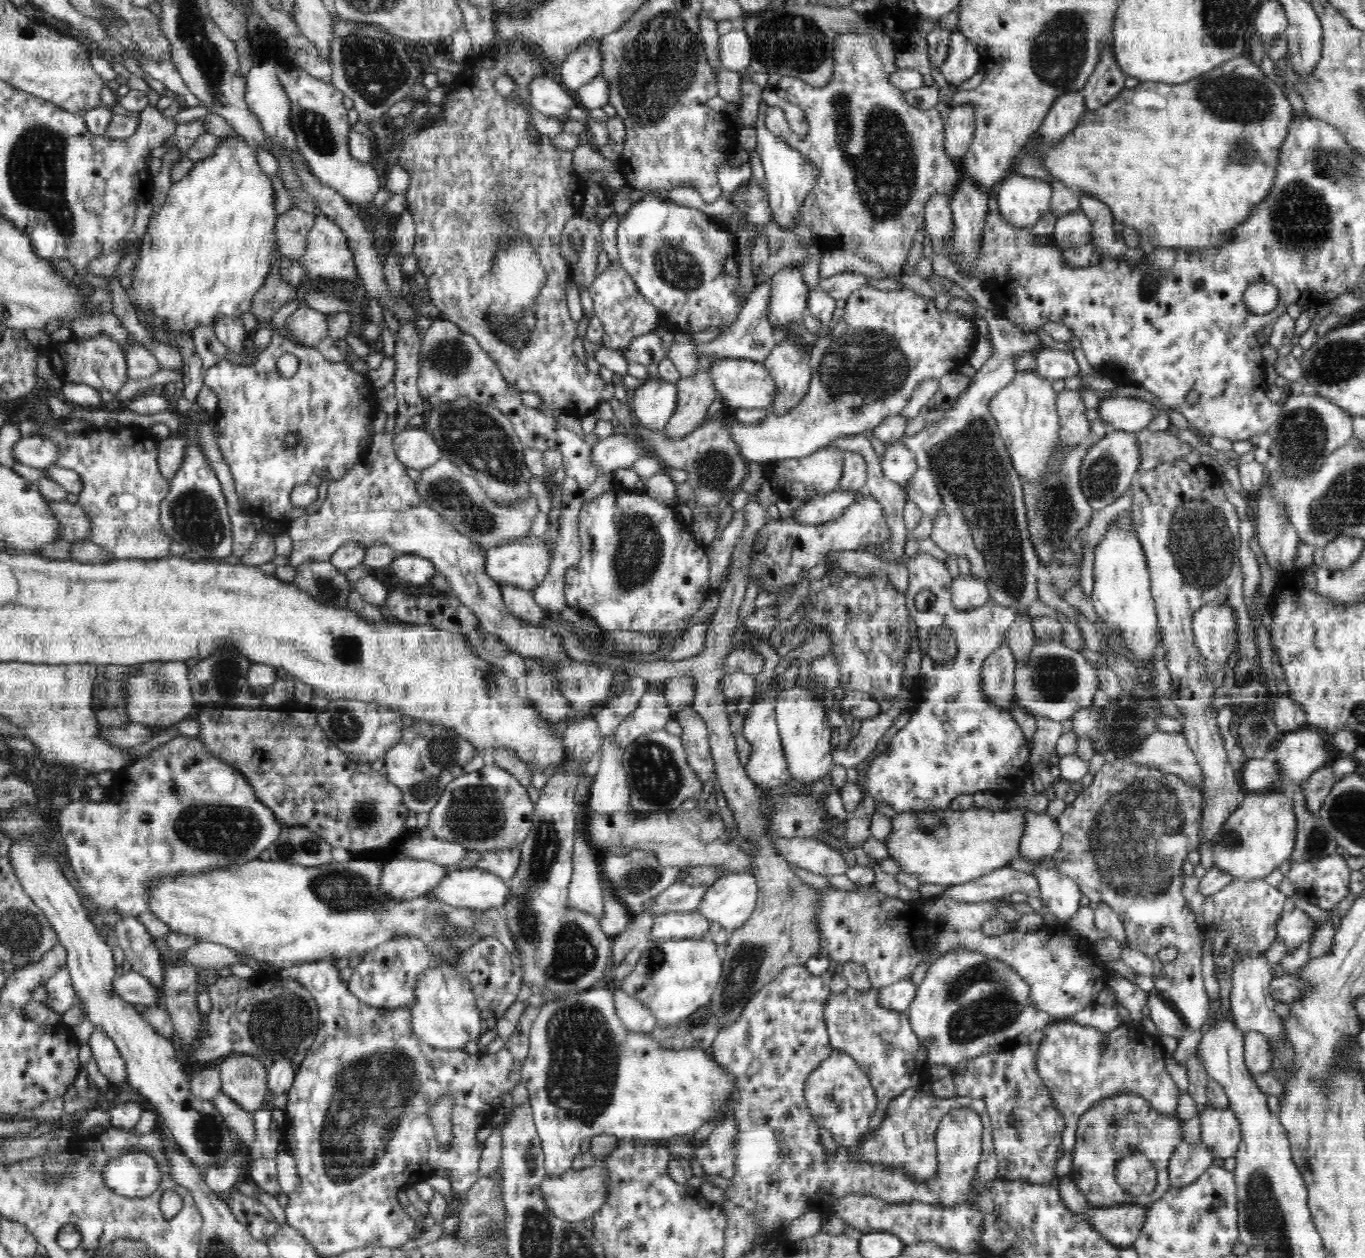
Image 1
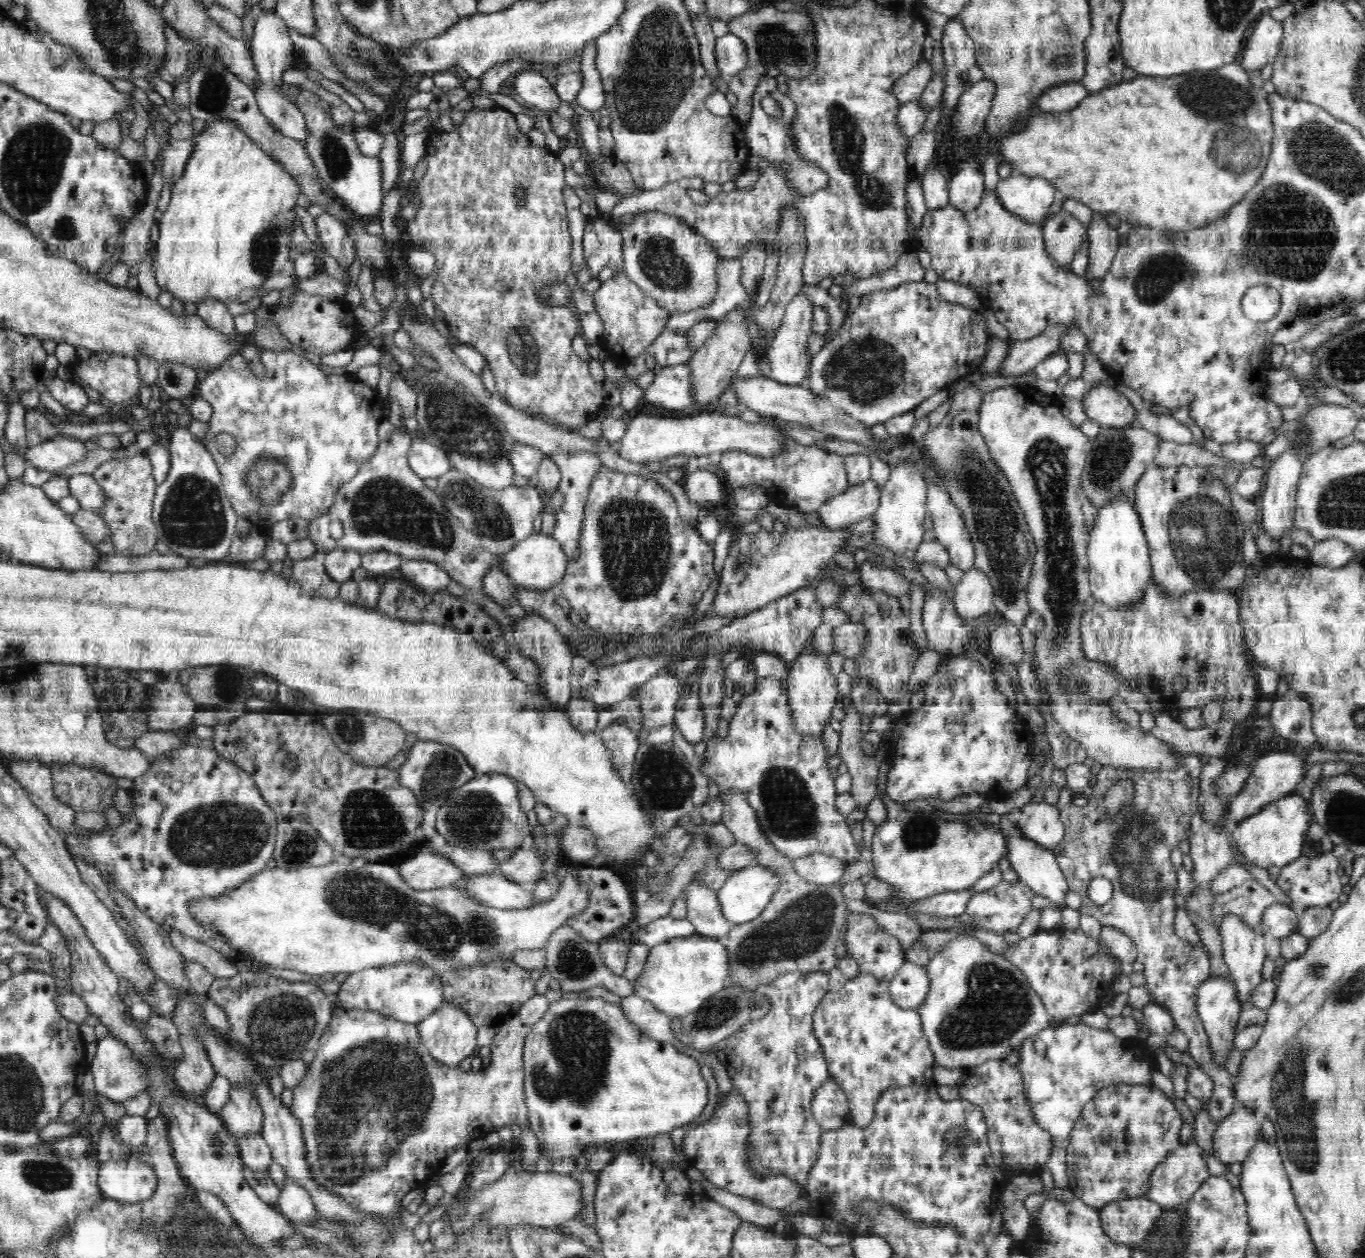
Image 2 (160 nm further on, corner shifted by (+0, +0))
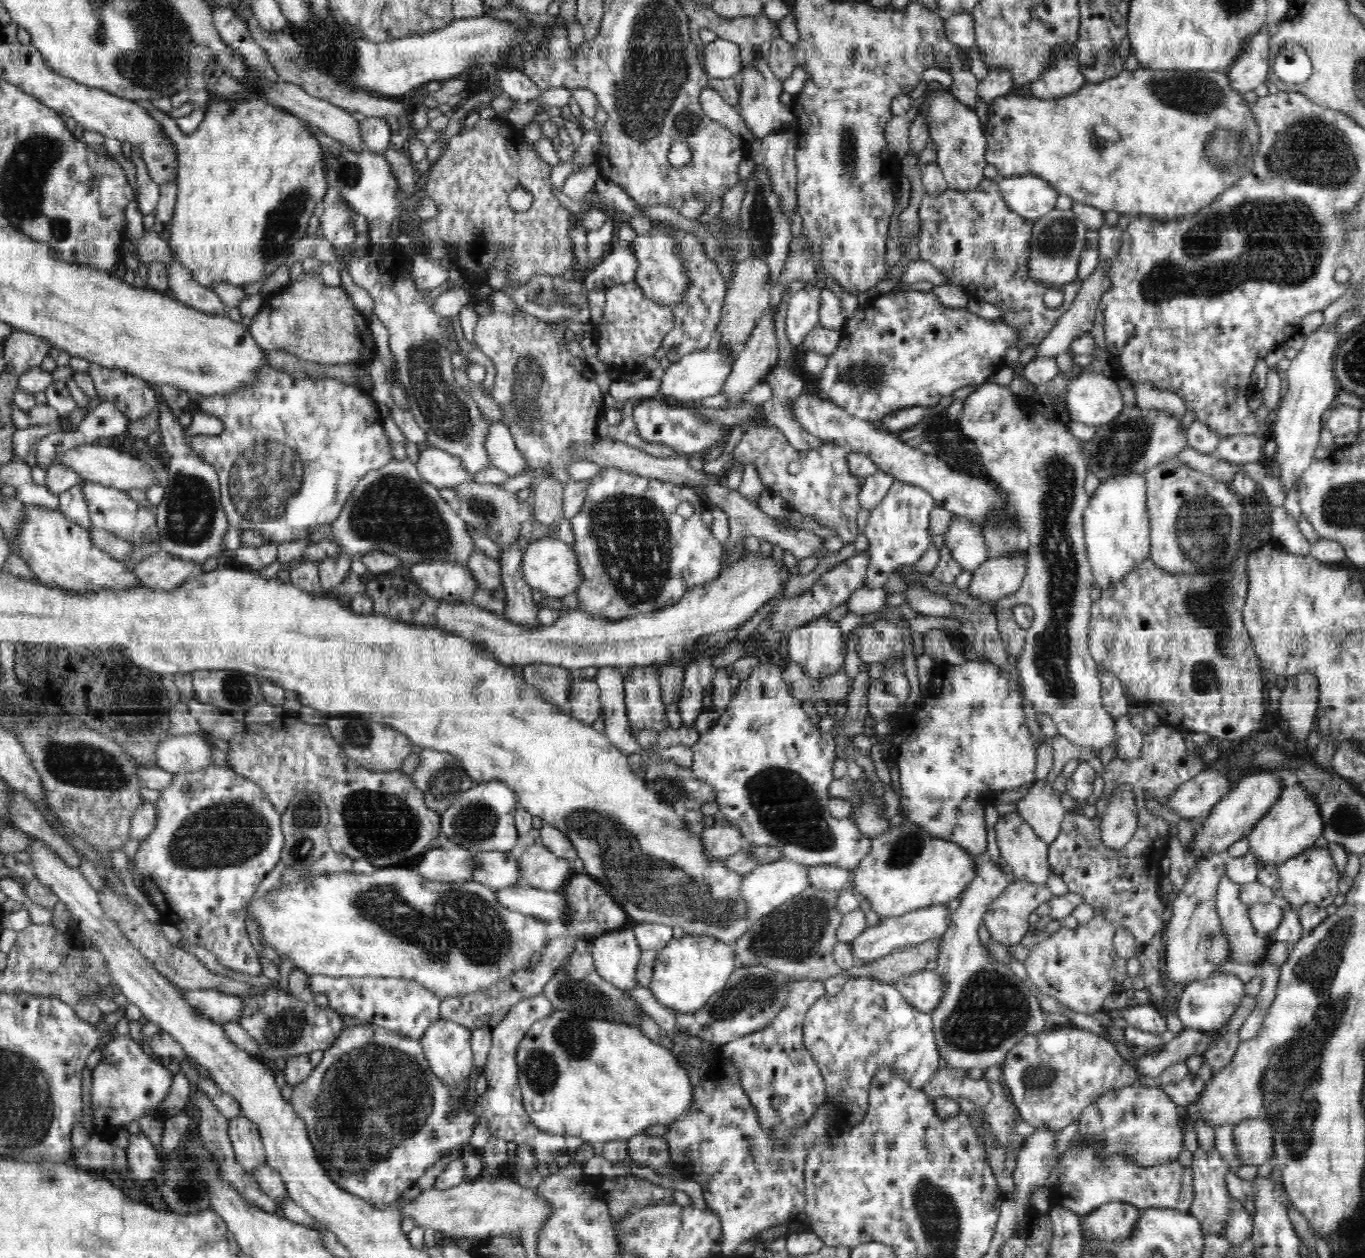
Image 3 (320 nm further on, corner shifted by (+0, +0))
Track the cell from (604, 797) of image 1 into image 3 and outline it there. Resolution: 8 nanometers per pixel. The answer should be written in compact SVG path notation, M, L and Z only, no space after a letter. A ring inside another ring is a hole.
M597 667L594 678L600 689L601 716L610 743L627 757L641 753L642 747L630 733L626 716L623 670L617 667Z

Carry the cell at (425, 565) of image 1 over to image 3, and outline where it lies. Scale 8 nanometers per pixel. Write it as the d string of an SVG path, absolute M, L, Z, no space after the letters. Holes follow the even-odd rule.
M424 561L408 566L418 586L435 599L469 602L479 587L472 571L460 563Z

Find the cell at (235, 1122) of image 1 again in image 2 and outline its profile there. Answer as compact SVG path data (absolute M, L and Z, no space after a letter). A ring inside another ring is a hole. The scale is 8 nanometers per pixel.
M261 1133L246 1134L237 1141L244 1166L261 1174L269 1174L272 1164L271 1148L261 1137Z

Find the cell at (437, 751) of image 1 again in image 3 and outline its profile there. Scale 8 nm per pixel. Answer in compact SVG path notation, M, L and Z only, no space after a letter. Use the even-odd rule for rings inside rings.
M424 749L420 764L410 775L424 794L428 809L438 815L446 812L469 788L476 786L464 771L463 764L448 752Z

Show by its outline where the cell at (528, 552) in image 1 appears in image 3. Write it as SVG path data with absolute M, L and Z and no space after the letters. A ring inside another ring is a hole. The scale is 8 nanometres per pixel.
M547 536L542 540L525 542L522 556L521 570L524 571L524 581L532 588L559 599L568 594L576 594L582 582L582 573L572 545Z

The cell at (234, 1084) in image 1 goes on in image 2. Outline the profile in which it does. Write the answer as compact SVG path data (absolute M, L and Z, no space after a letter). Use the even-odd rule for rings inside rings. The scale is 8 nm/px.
M232 1086L230 1100L218 1113L225 1127L236 1141L246 1134L259 1134L263 1129L263 1109L260 1108L251 1090L243 1086Z

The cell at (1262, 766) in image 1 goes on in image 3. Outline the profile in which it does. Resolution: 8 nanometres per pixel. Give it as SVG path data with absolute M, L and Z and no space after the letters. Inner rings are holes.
M1206 768L1188 780L1188 783L1176 788L1176 792L1168 796L1166 808L1180 815L1182 819L1204 819L1231 789L1227 776Z

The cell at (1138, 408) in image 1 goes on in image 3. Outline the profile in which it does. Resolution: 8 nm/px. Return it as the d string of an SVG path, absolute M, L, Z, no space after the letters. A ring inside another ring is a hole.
M1091 369L1071 376L1064 404L1072 421L1096 427L1115 419L1125 408L1116 376L1106 377Z

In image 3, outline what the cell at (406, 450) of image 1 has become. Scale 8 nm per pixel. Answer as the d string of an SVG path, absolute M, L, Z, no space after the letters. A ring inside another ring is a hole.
M423 446L415 464L420 476L438 488L455 488L472 480L460 458L436 447Z

